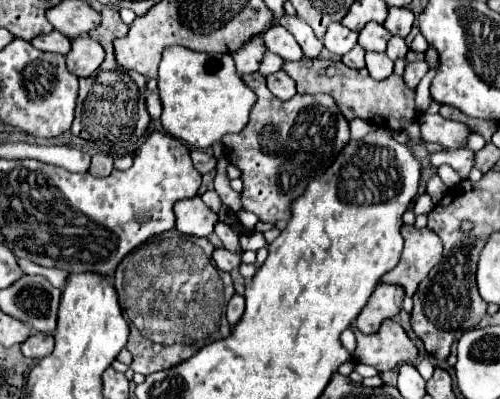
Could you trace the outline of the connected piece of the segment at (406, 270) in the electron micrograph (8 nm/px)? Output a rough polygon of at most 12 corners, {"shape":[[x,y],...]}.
{"shape":[[403,226],[399,264],[381,278],[413,296],[441,260],[441,238],[429,228]]}

